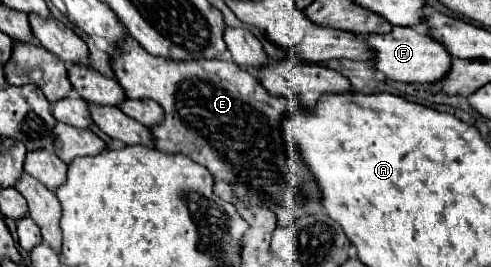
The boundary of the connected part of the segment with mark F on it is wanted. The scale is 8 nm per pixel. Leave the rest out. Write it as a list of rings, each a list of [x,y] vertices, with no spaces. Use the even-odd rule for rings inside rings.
[[[394,26],[388,34],[368,34],[366,44],[374,52],[374,68],[380,70],[386,78],[398,82],[438,82],[450,68],[450,54],[442,44],[430,38],[420,28]]]

